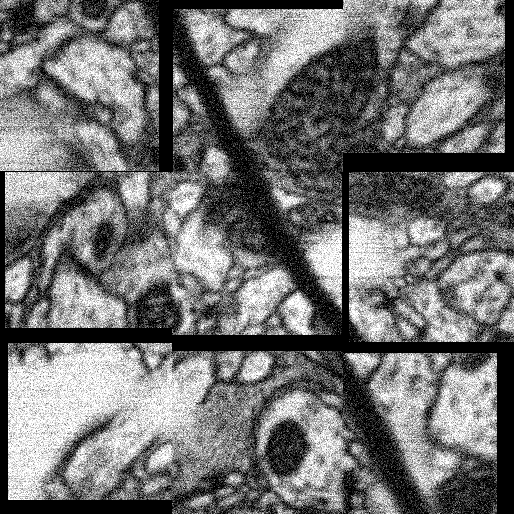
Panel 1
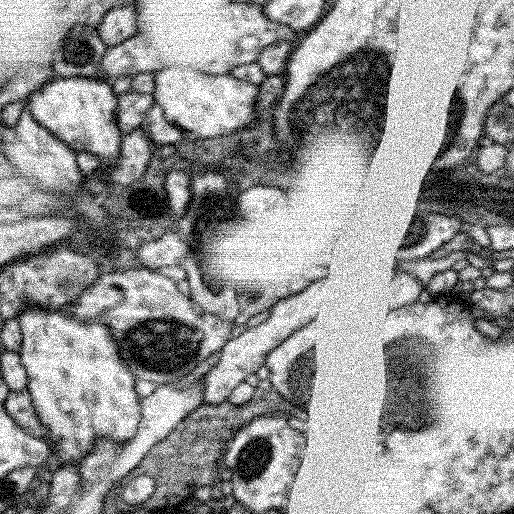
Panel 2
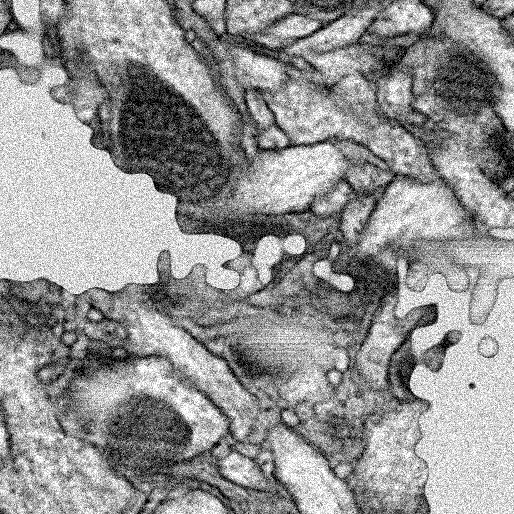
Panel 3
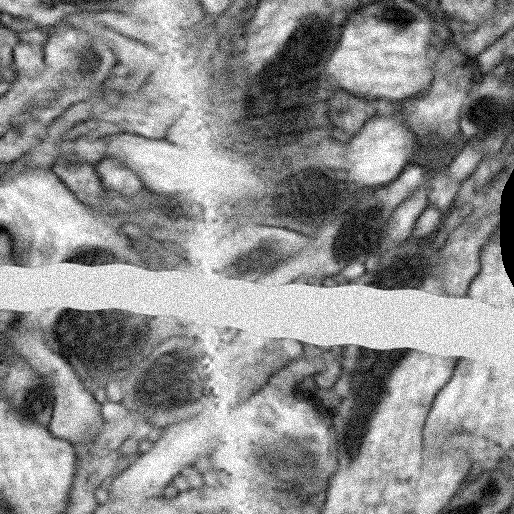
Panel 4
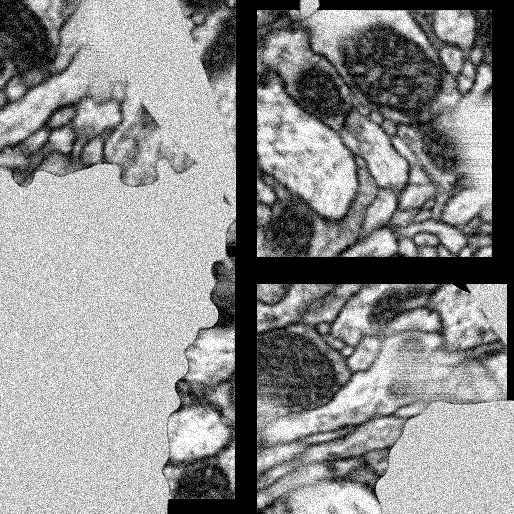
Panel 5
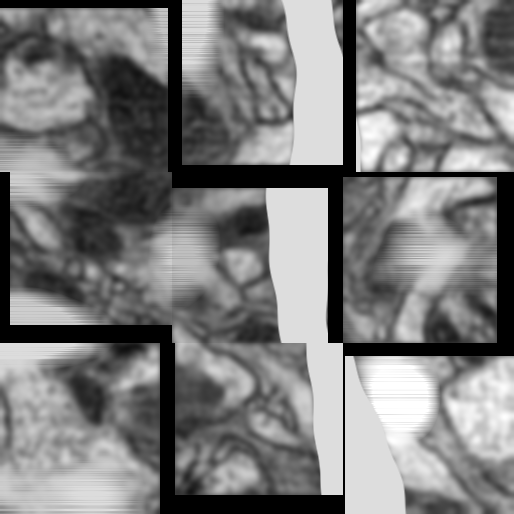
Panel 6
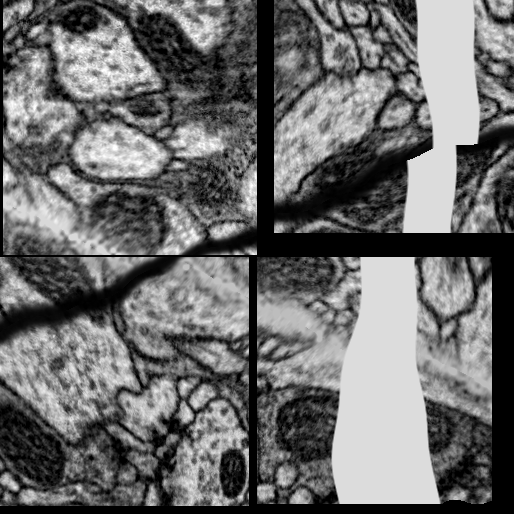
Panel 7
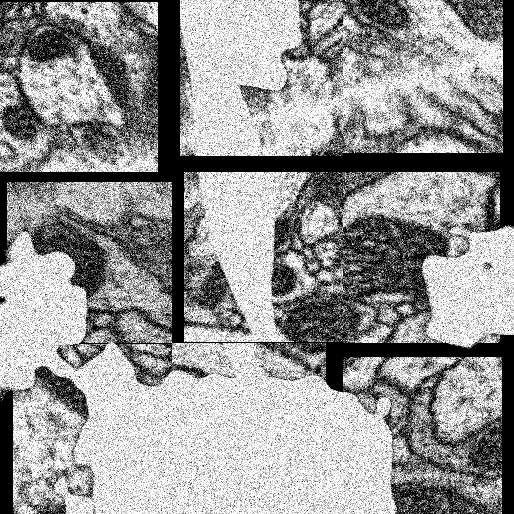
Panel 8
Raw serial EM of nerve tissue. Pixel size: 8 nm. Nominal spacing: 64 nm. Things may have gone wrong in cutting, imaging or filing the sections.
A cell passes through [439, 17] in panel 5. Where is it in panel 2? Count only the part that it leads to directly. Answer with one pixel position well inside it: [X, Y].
[268, 208]

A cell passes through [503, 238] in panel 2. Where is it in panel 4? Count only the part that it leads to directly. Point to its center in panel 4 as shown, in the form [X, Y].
[406, 215]

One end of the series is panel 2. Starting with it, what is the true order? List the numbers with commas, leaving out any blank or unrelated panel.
2, 1, 3, 6, 4, 7, 8, 5

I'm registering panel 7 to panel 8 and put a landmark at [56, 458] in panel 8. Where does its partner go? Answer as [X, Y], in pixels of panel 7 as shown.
[70, 344]

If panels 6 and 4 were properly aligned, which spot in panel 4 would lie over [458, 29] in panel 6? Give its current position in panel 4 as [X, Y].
[18, 55]

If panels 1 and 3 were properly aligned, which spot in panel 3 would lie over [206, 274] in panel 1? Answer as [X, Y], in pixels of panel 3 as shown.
[295, 394]

